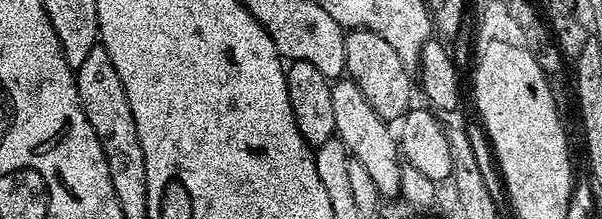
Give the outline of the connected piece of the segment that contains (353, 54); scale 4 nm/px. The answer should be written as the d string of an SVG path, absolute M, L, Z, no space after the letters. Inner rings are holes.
M348 30L344 36L344 43L346 44L344 69L347 77L358 84L370 108L382 119L403 119L413 105L414 78L402 64L402 60L398 60L398 52L394 52L394 48L390 48L390 44L382 40L382 36L369 30Z

